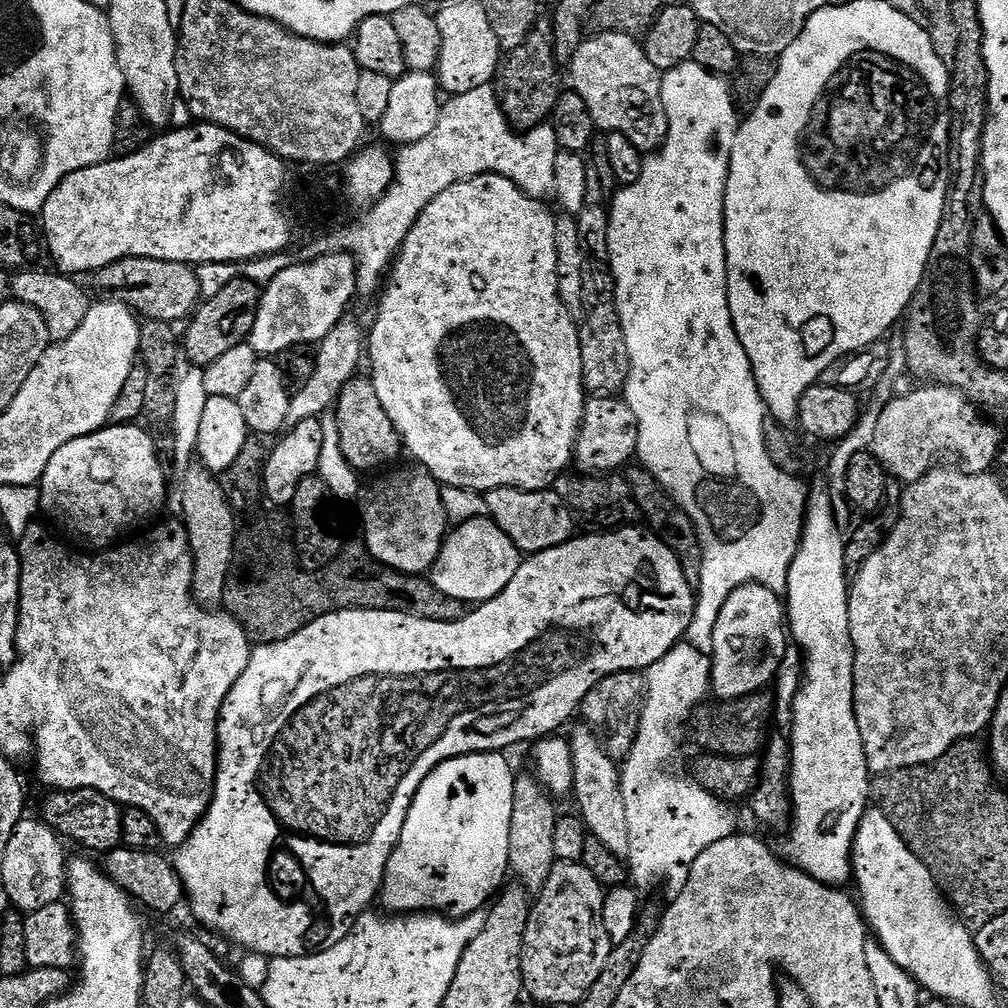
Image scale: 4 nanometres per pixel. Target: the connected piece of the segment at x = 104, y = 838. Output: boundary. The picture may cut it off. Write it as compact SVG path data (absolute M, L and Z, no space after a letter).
M74 788L71 790L52 790L49 796L40 804L39 819L49 824L61 837L69 841L77 840L85 844L92 852L107 854L113 852L124 843L122 834L122 818L124 808L106 794L89 788Z

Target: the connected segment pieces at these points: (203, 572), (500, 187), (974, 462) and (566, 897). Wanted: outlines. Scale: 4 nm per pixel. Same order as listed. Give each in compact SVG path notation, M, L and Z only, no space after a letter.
M192 466L183 473L183 476L184 517L182 517L182 523L188 532L188 542L192 551L192 595L201 605L216 606L224 598L224 587L238 535L235 520L237 517L226 498L223 483L207 468Z
M488 172L488 173L487 173L487 174L486 174L486 175L485 175L485 176L472 176L472 177L471 177L471 178L469 178L469 179L468 179L468 180L459 180L459 182L458 182L458 183L457 183L457 184L455 184L455 185L454 185L454 186L450 186L450 190L442 190L442 194L438 194L438 198L434 198L434 202L430 202L430 206L426 206L426 210L422 210L422 214L421 214L421 215L420 215L420 217L419 217L419 218L417 218L417 220L416 220L416 221L415 221L415 222L414 222L414 224L413 224L413 226L412 226L412 229L411 229L411 230L410 230L410 232L409 232L409 233L408 233L408 234L406 234L406 238L405 238L405 239L404 239L404 242L403 242L403 244L401 244L401 245L400 245L400 247L399 247L399 249L398 249L398 251L397 251L397 252L396 252L396 253L395 253L395 256L394 256L394 259L396 259L396 261L394 261L394 262L393 262L393 264L392 264L392 273L390 273L390 274L389 274L389 276L388 276L388 285L386 285L386 286L385 286L385 288L384 288L384 293L382 293L382 294L381 294L381 296L380 296L380 309L378 309L378 310L377 310L377 312L376 312L376 321L374 321L374 322L373 322L373 324L372 324L372 328L371 328L371 324L370 324L370 331L369 331L369 332L368 332L368 333L367 333L367 336L366 336L366 360L367 360L367 363L369 363L369 362L370 362L370 363L372 363L372 373L370 373L370 379L371 379L371 381L372 381L372 385L373 385L373 386L374 386L374 390L375 390L375 391L376 391L376 393L377 393L377 394L378 394L378 402L380 402L380 403L381 403L381 404L382 404L382 410L386 410L386 414L387 414L387 415L388 415L388 417L389 417L389 418L390 418L390 422L392 422L392 423L393 423L393 424L394 424L394 426L395 426L395 427L396 427L396 429L397 429L397 430L398 430L398 434L399 434L399 435L400 435L400 438L401 438L401 441L402 441L402 444L403 444L403 447L404 447L404 448L405 448L405 449L407 449L407 451L408 451L408 448L409 448L409 450L410 450L410 451L412 451L412 456L413 456L413 458L414 458L414 459L416 459L416 460L413 460L413 461L415 461L415 463L416 463L416 464L417 464L417 465L419 465L419 467L422 467L422 468L424 468L424 469L426 469L426 471L427 471L427 472L429 472L429 473L430 473L430 475L432 475L432 476L433 476L433 478L434 478L434 479L436 479L436 480L438 480L438 481L440 481L440 483L441 483L441 485L444 485L444 486L447 486L447 487L449 487L449 488L465 488L465 490L466 490L466 491L467 491L467 492L478 492L478 493L481 493L481 494L483 494L483 493L485 493L485 492L489 492L489 491L490 491L490 490L494 490L494 489L495 489L495 488L520 488L520 489L522 489L522 491L524 491L524 492L543 492L543 491L545 491L545 490L548 490L548 489L551 489L551 488L552 488L552 487L553 487L553 485L555 485L555 484L552 484L552 483L554 483L554 482L555 482L555 480L556 480L556 479L558 479L558 478L559 478L559 476L560 476L560 471L562 471L562 470L563 470L563 468L564 468L564 467L566 467L566 466L567 466L567 464L568 464L568 467L569 467L569 465L571 465L571 464L572 464L572 463L573 463L573 458L572 458L572 452L573 452L573 450L574 450L574 449L575 449L575 448L576 448L576 436L577 436L577 435L578 435L578 434L579 434L579 432L580 432L580 423L581 423L581 422L582 422L582 418L583 418L583 417L584 417L584 405L585 405L585 403L586 403L586 389L585 389L585 387L584 387L584 375L583 375L583 374L582 374L582 346L581 346L581 345L580 345L580 334L579 334L579 331L578 331L578 324L577 324L577 321L576 321L576 324L575 324L575 322L574 322L574 321L572 321L572 320L575 320L575 319L574 319L574 316L573 316L573 313L571 313L571 312L569 312L569 311L568 311L568 308L567 308L567 306L566 306L566 305L565 305L565 304L564 304L564 303L563 303L563 302L562 302L562 301L561 301L561 300L560 300L560 295L559 295L559 294L558 294L558 274L557 274L557 273L556 273L556 271L557 271L557 270L558 270L558 254L557 254L557 253L556 253L556 247L555 247L555 246L554 246L554 226L555 226L555 225L556 225L556 216L555 216L555 215L554 215L554 212L551 212L551 210L550 210L550 209L548 209L548 208L547 208L547 207L548 207L548 206L549 206L549 205L548 205L548 204L547 204L547 203L544 203L544 202L541 202L541 201L538 201L538 200L536 200L536 199L534 199L534 197L533 197L533 196L528 196L528 195L526 195L526 194L525 194L525 192L524 192L524 191L523 191L523 190L521 190L521 188L519 188L519 186L518 186L518 185L517 185L517 184L515 184L515 183L514 183L514 182L510 182L510 181L509 181L509 180L507 180L507 179L506 179L506 178L502 178L502 177L501 177L501 176L495 176L495 175L494 175L494 174L493 174L493 172Z
M920 386L917 392L908 392L905 396L897 395L882 411L870 451L880 460L881 466L889 477L896 477L905 485L916 483L924 476L925 472L929 472L939 461L936 459L939 458L940 452L953 452L961 460L959 463L969 472L987 473L991 469L988 467L991 464L993 467L997 463L1002 445L1000 445L999 430L994 425L987 424L979 414L981 415L977 405L973 404L957 388Z
M558 862L550 870L550 878L546 878L546 886L535 897L532 913L526 926L526 938L522 946L522 978L525 993L542 1004L579 1005L581 998L598 982L598 974L602 974L602 966L606 966L606 958L610 958L614 947L611 938L606 934L606 926L602 922L602 906L606 889L586 870L583 862L566 864Z

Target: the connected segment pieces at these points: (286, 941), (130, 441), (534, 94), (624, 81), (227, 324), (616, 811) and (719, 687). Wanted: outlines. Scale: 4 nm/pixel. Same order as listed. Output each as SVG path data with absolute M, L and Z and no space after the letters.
M620 526L615 530L600 530L597 531L597 536L577 535L575 538L566 541L565 544L559 544L545 552L531 553L521 563L518 574L514 574L514 578L510 578L510 586L506 586L506 590L502 590L502 594L498 594L493 600L486 600L483 604L473 607L462 620L455 620L454 622L434 622L426 618L414 618L410 614L391 612L390 610L347 608L341 612L331 612L314 622L310 622L302 630L298 630L298 634L294 634L282 642L255 645L252 650L252 657L242 674L242 678L238 678L238 682L234 682L234 686L230 690L228 697L224 699L224 705L220 711L220 721L218 722L218 730L216 731L216 790L212 794L212 804L208 807L207 814L200 819L199 824L188 835L186 843L181 844L174 852L176 872L179 874L181 882L184 883L186 904L192 907L193 918L202 927L209 928L210 931L217 932L218 935L225 936L226 939L233 940L236 944L241 944L241 949L257 952L269 958L278 956L309 956L315 952L322 951L324 948L334 946L338 942L342 942L342 938L346 938L346 934L350 931L353 924L355 924L357 918L363 912L369 911L373 907L374 901L379 897L380 887L384 884L384 871L388 865L388 859L392 851L396 849L396 845L400 842L402 826L406 822L406 814L410 810L412 799L415 798L416 791L420 789L422 782L434 769L442 762L452 760L456 756L469 756L471 752L500 752L501 750L508 750L504 748L510 747L511 744L522 743L523 740L535 742L545 736L559 733L561 731L560 727L575 712L577 715L581 711L586 694L590 694L590 690L594 690L594 686L598 686L598 682L602 682L602 678L606 678L610 674L618 674L619 672L640 672L641 670L647 670L654 662L658 662L658 658L662 658L669 652L675 644L681 643L685 639L688 627L690 626L690 618L696 609L694 585L686 582L678 558L657 538L655 532L644 526L641 526L641 528L632 527Z
M112 424L89 436L74 438L74 442L66 442L66 446L50 458L38 485L43 515L48 515L58 527L88 540L112 540L124 527L132 528L158 515L168 496L168 480L164 477L155 442L136 427L140 426Z
M548 18L537 19L536 27L526 34L526 42L522 42L518 50L507 53L496 67L496 97L504 117L513 128L537 128L551 117L562 91L560 72L562 68L556 62L556 51L552 45L552 21Z
M601 32L589 35L578 46L570 65L572 71L571 87L586 102L594 122L598 126L606 126L608 132L621 132L634 142L634 146L642 154L655 153L664 145L668 133L668 119L662 106L662 90L660 89L661 72L654 62L646 58L644 45L637 37L618 34L617 32Z
M232 280L222 285L209 300L207 297L187 321L188 329L184 336L182 332L182 352L188 361L205 369L209 364L218 362L226 350L234 350L234 346L245 343L258 314L261 291L261 285L252 280Z
M581 726L581 728L574 729L572 736L570 735L570 743L572 745L572 757L574 758L572 789L574 797L576 796L576 804L580 807L578 815L584 821L584 825L588 827L591 836L598 838L598 842L602 842L602 846L614 850L614 854L618 857L627 857L630 850L630 829L626 819L626 802L622 798L622 786L620 785L621 769L618 767L617 761L609 756L600 737L591 728Z
M743 584L726 598L726 606L722 606L722 614L718 614L718 622L714 626L714 646L712 647L712 686L716 692L715 699L720 702L741 700L744 696L757 695L761 690L773 683L780 663L784 661L786 650L790 647L790 633L786 627L786 604L775 592L761 584Z

